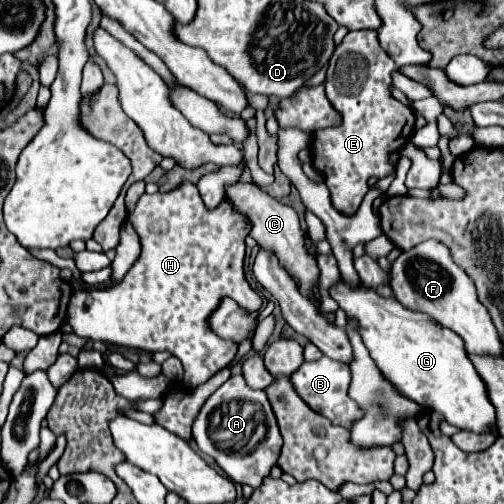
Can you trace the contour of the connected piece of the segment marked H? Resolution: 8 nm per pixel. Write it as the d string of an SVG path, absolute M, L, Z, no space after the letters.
M181 182L171 192L143 194L129 220L141 240L139 258L121 282L101 290L73 292L67 310L67 322L81 338L99 340L113 346L137 348L145 352L167 350L183 364L185 388L197 388L199 384L207 382L215 372L229 366L237 352L235 342L221 340L207 326L207 316L211 314L211 310L217 308L223 296L231 296L245 310L259 310L263 304L259 294L247 284L243 274L245 238L249 236L251 222L243 212L235 210L229 200L223 200L217 208L209 210L203 204L197 186L191 182Z

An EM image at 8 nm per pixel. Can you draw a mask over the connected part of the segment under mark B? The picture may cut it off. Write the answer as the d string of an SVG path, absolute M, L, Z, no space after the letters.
M327 356L315 360L315 362L303 362L303 366L291 374L291 384L295 386L297 394L319 414L329 418L333 424L349 426L355 418L359 418L363 412L359 406L347 396L347 388L351 382L349 366L337 360L331 360Z

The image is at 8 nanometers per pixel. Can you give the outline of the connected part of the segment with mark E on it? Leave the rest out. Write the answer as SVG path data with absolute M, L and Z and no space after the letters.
M353 30L353 32L349 32L343 38L343 42L335 48L335 52L329 60L327 78L325 78L325 92L327 92L327 98L333 104L333 108L337 112L341 112L343 122L341 122L341 126L323 128L323 130L317 130L313 134L311 156L313 156L315 168L325 176L325 184L331 192L333 208L341 214L355 214L363 196L367 194L367 180L371 176L381 180L381 178L393 174L393 166L387 164L387 156L391 152L399 150L411 138L415 114L413 114L411 106L407 106L407 104L403 104L403 102L399 102L391 96L391 88L393 88L391 72L395 72L395 70L399 70L399 66L379 46L375 30Z

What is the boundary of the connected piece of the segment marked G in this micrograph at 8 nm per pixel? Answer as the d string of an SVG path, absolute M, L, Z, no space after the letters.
M339 282L331 290L331 296L347 312L347 318L357 320L361 338L367 344L371 358L403 396L423 408L427 406L439 412L449 424L461 430L499 436L495 408L489 404L485 382L473 368L461 336L455 336L449 328L443 328L429 316L423 316L423 312L407 310L395 298L377 296L375 290L365 288L363 284L361 288L353 288Z

